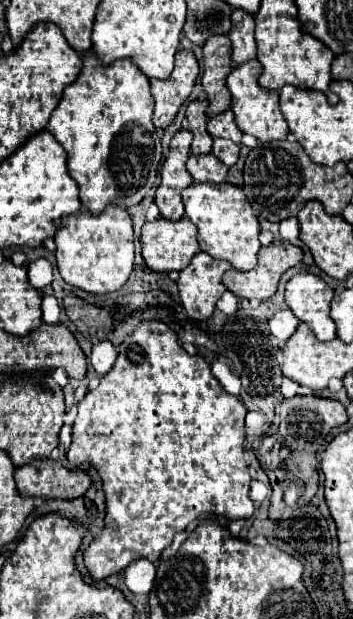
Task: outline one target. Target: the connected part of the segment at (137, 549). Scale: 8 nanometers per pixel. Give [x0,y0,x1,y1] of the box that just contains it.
[67,322,253,580]

